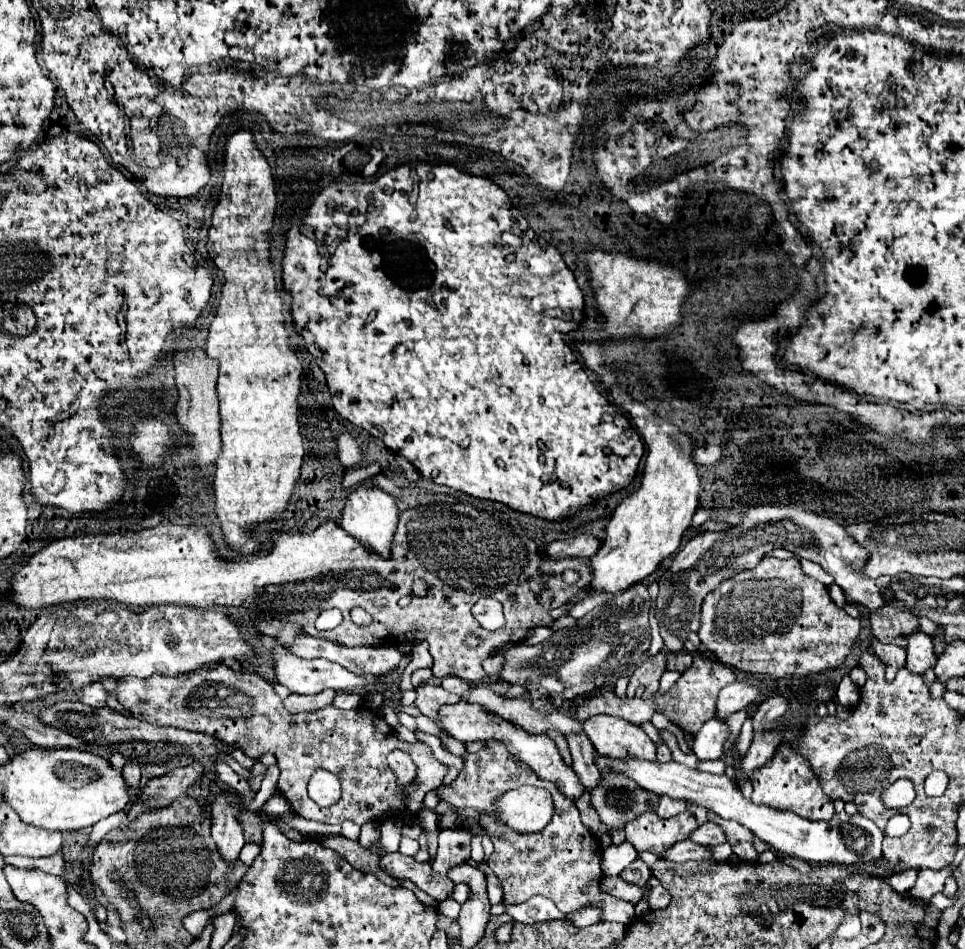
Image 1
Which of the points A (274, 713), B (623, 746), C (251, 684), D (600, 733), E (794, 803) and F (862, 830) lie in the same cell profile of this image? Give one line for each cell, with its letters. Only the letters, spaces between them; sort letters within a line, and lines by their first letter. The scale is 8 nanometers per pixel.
A C
B D
E
F

